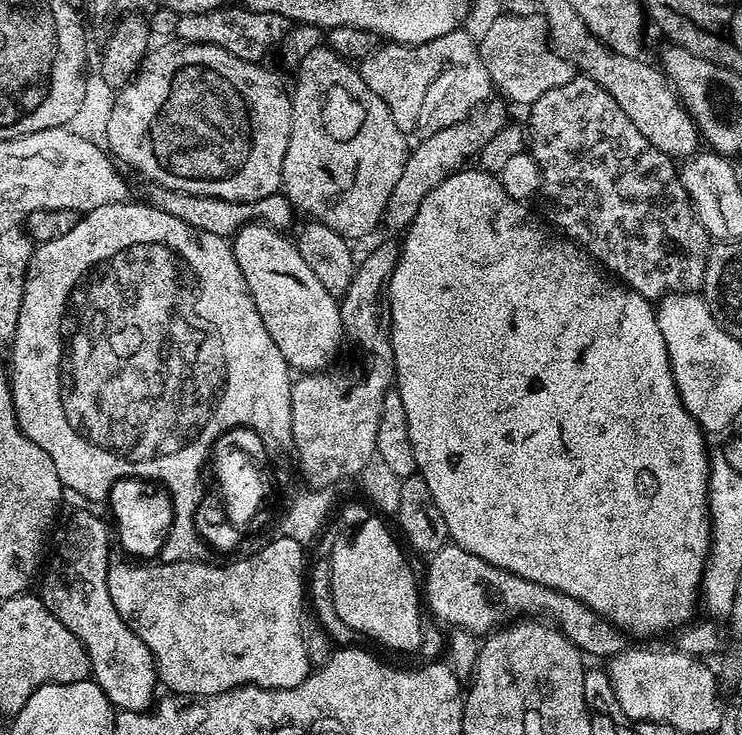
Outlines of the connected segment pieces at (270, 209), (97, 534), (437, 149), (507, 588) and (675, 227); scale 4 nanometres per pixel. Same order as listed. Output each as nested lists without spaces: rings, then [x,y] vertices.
[[[159,186],[151,189],[150,203],[154,208],[160,208],[166,214],[174,214],[174,218],[182,218],[186,226],[194,230],[202,230],[206,234],[218,234],[225,238],[235,237],[236,233],[247,224],[259,222],[277,230],[288,230],[292,224],[294,209],[288,203],[288,197],[275,192],[266,198],[258,198],[254,202],[234,202],[213,196],[195,196],[185,192],[175,192]]]
[[[73,511],[69,516],[56,557],[49,564],[47,561],[43,569],[38,589],[40,601],[66,630],[80,639],[88,655],[91,679],[106,694],[113,709],[149,711],[157,699],[156,663],[146,642],[142,642],[142,638],[122,622],[118,610],[114,610],[108,585],[108,528],[103,524],[105,521],[94,514]]]
[[[493,98],[487,104],[479,107],[470,113],[462,122],[454,126],[446,126],[446,130],[438,130],[438,134],[430,134],[419,141],[420,144],[411,149],[408,153],[406,166],[402,166],[402,175],[398,177],[398,183],[390,194],[390,202],[384,211],[383,227],[389,228],[392,232],[401,233],[418,214],[420,204],[446,178],[454,172],[459,172],[465,167],[468,159],[479,157],[482,146],[502,130],[504,124],[509,123],[510,116],[504,109],[505,101],[500,98]]]
[[[451,542],[445,544],[442,550],[431,553],[429,560],[432,561],[428,564],[428,573],[422,576],[422,596],[426,601],[427,611],[429,608],[438,619],[452,624],[453,629],[488,634],[521,618],[535,618],[557,628],[588,658],[617,656],[626,648],[625,633],[594,610],[590,610],[578,598],[570,598],[550,586],[530,582]]]
[[[578,74],[573,80],[566,82],[566,86],[558,86],[557,89],[548,90],[546,94],[542,94],[542,98],[538,98],[532,103],[529,112],[532,113],[528,116],[528,124],[526,123],[526,140],[530,145],[531,156],[540,167],[542,196],[552,200],[553,206],[556,207],[552,212],[553,218],[556,219],[555,227],[567,239],[579,244],[597,264],[603,266],[609,273],[615,274],[623,283],[638,294],[645,296],[647,300],[659,302],[664,297],[673,294],[699,293],[704,287],[704,275],[710,255],[710,237],[696,216],[696,209],[693,208],[692,201],[688,198],[684,183],[680,181],[677,165],[672,165],[675,164],[673,157],[658,150],[658,146],[646,142],[646,138],[642,138],[638,126],[634,126],[634,122],[630,122],[630,118],[626,118],[622,106],[618,106],[618,102],[614,102],[614,98],[610,98],[610,94],[606,94],[606,90],[602,90],[591,78],[583,74]]]

